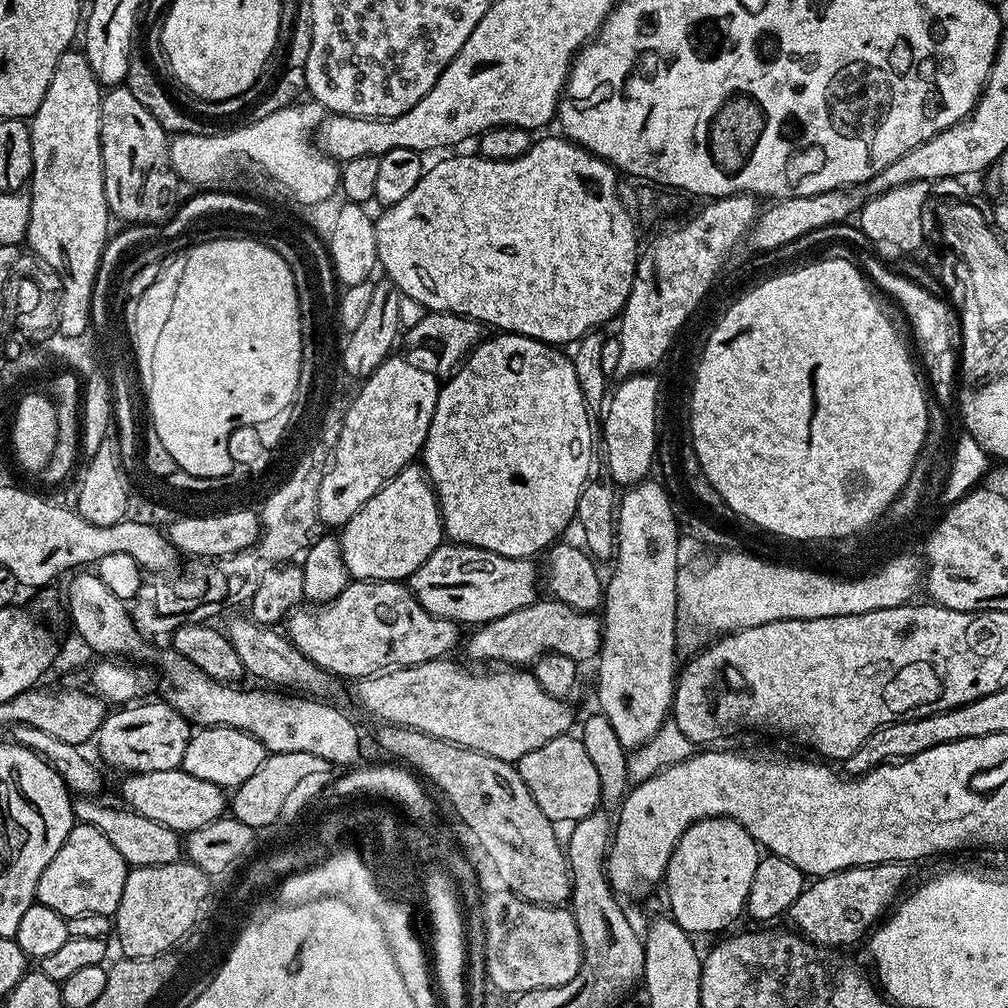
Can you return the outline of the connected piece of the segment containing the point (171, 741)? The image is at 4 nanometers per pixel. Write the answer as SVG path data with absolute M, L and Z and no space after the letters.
M133 703L120 706L105 715L94 744L100 747L100 756L112 768L121 768L121 773L157 772L174 770L184 763L190 725L170 705Z

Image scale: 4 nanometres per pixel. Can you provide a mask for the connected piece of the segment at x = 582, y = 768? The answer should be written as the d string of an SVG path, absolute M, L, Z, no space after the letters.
M562 734L546 742L546 746L530 750L530 754L515 761L515 765L520 771L522 782L526 782L534 802L538 802L542 809L542 814L546 814L546 818L554 822L575 822L586 818L592 811L601 807L597 768L590 762L582 740L575 735L572 737L572 734Z

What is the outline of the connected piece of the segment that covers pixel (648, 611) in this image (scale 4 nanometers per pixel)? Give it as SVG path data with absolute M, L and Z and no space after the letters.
M645 478L638 484L634 484L623 489L622 495L618 500L618 515L615 517L615 557L614 565L616 569L612 572L612 577L607 577L606 587L602 592L602 643L600 646L600 655L596 668L596 696L600 699L599 711L609 719L614 732L618 736L618 741L627 750L643 748L651 740L652 735L656 733L669 719L670 709L673 701L673 692L676 690L678 676L678 664L676 668L676 656L678 649L676 647L676 571L680 569L682 557L680 557L680 540L682 533L678 527L678 512L672 509L672 500L668 497L668 492L653 478Z

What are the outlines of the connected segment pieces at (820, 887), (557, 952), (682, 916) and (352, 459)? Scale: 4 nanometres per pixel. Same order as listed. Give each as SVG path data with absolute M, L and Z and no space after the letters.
M904 862L867 864L838 870L829 876L817 876L804 887L802 894L798 894L798 902L788 908L787 919L792 919L791 927L811 944L844 950L847 944L855 940L863 941L892 911L905 891L908 868L909 865Z
M490 891L483 897L487 983L500 992L519 994L564 986L583 962L578 926L564 906L531 904L512 892Z
M709 816L690 825L670 854L668 868L664 871L663 887L668 887L668 904L672 907L671 919L676 921L682 931L689 934L696 932L720 932L727 924L735 922L745 911L746 894L750 894L750 882L754 882L754 870L762 849L756 839L736 820L726 816Z
M389 355L387 360L382 361L361 383L364 385L361 386L360 393L351 397L351 404L335 437L334 459L327 465L318 487L317 514L321 525L329 524L330 527L339 529L346 522L350 522L350 518L354 518L354 514L358 514L358 510L362 510L362 506L366 506L366 502L370 502L370 498L378 494L383 484L393 480L403 468L421 455L430 422L434 418L440 384L436 380L435 371L427 372L426 369L396 355Z

